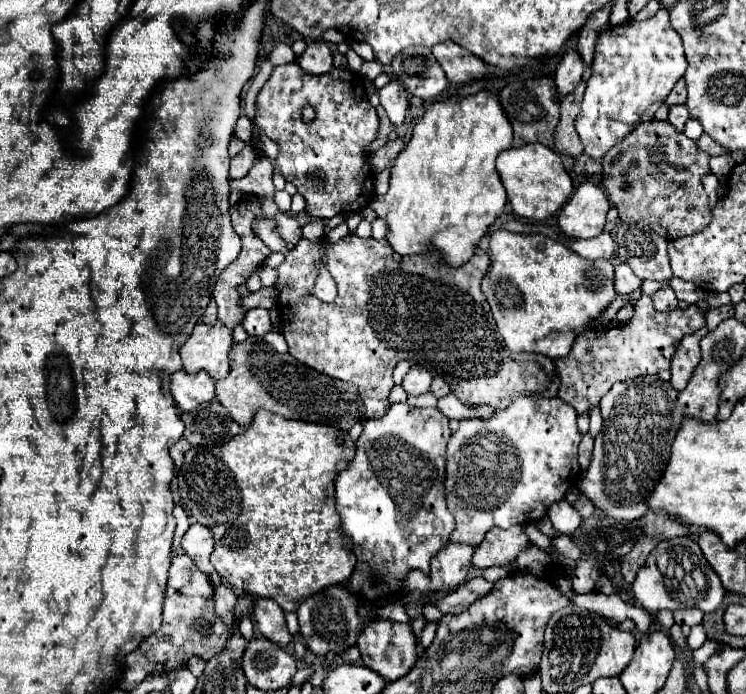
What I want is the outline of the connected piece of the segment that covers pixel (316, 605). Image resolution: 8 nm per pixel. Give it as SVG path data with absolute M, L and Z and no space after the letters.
M328 587L324 589L324 593L312 595L298 607L296 613L300 623L300 635L304 637L306 647L316 655L326 655L330 651L340 655L348 647L356 645L360 631L366 627L366 621L358 615L358 599L356 595L348 593L346 587Z

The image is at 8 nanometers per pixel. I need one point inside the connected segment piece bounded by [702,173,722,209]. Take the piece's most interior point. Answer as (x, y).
(711, 183)

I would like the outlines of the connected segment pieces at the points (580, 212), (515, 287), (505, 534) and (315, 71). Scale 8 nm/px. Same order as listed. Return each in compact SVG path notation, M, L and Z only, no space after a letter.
M586 181L582 183L568 203L558 213L558 227L570 239L590 239L602 233L610 201L606 193Z
M498 229L490 235L490 269L482 281L482 291L492 307L498 331L510 351L540 353L550 359L566 357L578 335L590 329L590 321L596 319L614 299L614 265L612 261L588 261L570 251L564 243L558 243L542 233L512 233Z
M512 525L510 529L494 527L484 541L476 547L472 563L480 569L514 561L522 549L530 545L524 525Z
M318 39L308 43L306 51L296 59L296 63L310 75L322 75L332 69L332 51L322 39Z

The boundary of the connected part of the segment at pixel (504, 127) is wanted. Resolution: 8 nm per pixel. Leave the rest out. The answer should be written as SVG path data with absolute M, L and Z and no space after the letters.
M480 91L480 93L470 95L470 97L448 97L448 99L444 99L444 101L436 101L436 103L432 103L432 105L428 105L424 117L414 125L410 143L406 145L406 149L404 149L404 151L396 157L396 161L394 161L394 167L392 167L392 171L390 171L390 189L388 189L388 193L382 195L382 197L376 197L376 199L370 203L370 207L378 213L378 217L384 219L386 225L388 225L386 239L388 239L388 243L392 245L392 249L394 249L396 253L400 253L400 255L414 255L414 253L424 255L424 253L428 253L428 251L438 251L440 257L444 257L444 263L446 263L446 265L452 265L452 267L460 267L460 265L468 263L470 257L472 257L472 253L474 253L474 249L478 247L480 239L488 233L488 229L490 229L490 227L496 223L496 219L504 213L504 207L506 207L506 189L502 187L502 181L500 181L500 177L498 177L498 173L496 173L494 163L496 163L496 157L500 155L500 151L510 149L510 147L512 147L512 127L510 127L510 123L508 123L508 119L506 119L504 111L502 111L502 107L500 107L500 101L498 101L498 97L496 97L494 93Z

